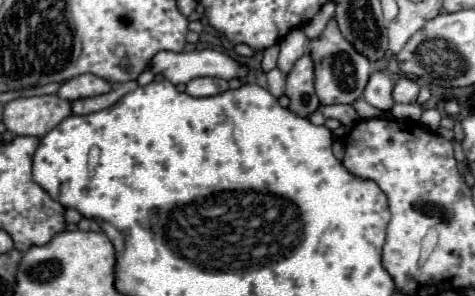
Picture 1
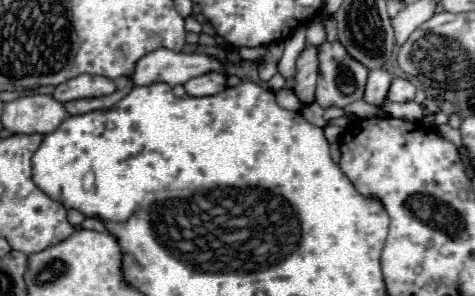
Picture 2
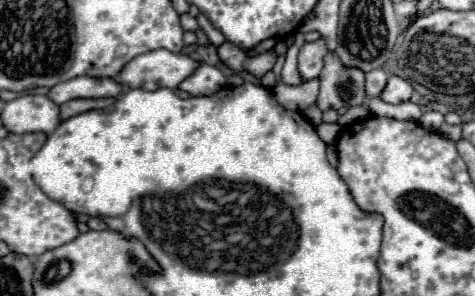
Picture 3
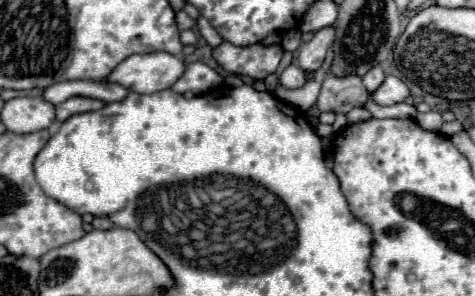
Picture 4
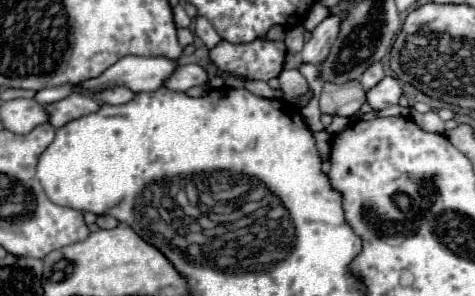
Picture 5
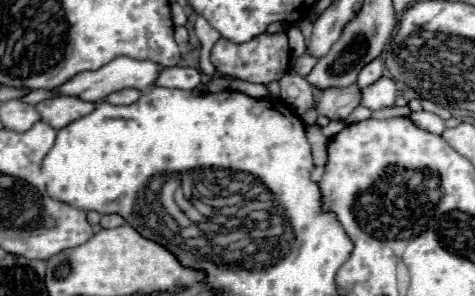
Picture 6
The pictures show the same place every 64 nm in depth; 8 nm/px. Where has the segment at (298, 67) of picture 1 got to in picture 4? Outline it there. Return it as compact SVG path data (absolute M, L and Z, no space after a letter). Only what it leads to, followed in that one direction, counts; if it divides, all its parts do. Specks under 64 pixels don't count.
M324 28L314 34L310 42L302 42L298 48L298 64L304 72L316 72L326 58L328 48L334 42L334 28Z

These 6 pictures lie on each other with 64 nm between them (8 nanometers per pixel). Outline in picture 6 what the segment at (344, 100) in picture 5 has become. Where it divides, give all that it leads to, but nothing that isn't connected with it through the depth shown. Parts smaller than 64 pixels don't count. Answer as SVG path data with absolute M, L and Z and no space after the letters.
M356 84L348 88L326 88L322 90L318 112L328 116L330 120L346 120L348 114L360 104L360 98L362 90Z

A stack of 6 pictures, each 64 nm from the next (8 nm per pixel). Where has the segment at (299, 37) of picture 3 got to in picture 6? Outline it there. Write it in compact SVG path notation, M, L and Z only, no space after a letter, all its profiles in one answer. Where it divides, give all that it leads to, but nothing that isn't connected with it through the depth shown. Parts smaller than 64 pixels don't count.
M294 70L286 72L282 78L280 78L280 98L296 110L296 114L304 114L312 104L314 104L314 98L312 98L312 86L308 84L306 78L302 78L300 74L296 74Z

